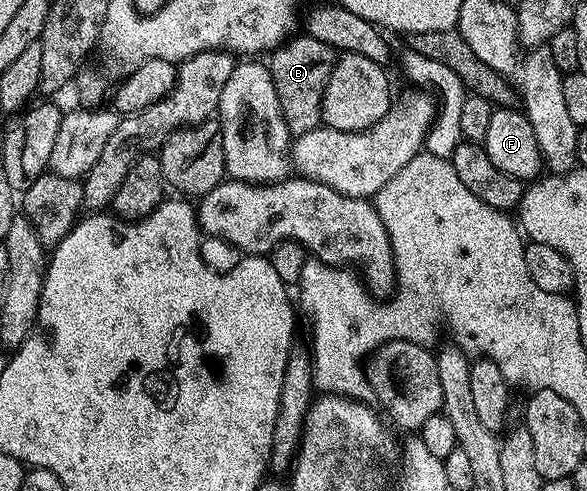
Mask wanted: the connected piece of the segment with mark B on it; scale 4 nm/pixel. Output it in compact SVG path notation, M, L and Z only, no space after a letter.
M305 35L291 36L269 54L268 68L272 83L276 87L282 113L286 117L286 126L294 137L322 125L322 100L338 58L339 54L332 47L328 47L328 43L320 43L320 39Z

